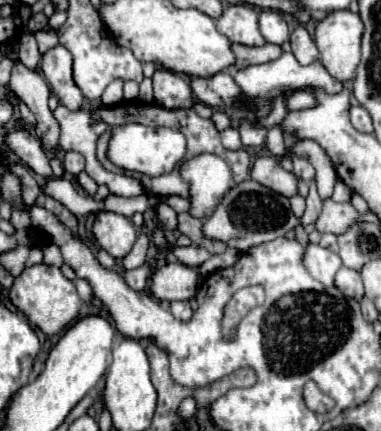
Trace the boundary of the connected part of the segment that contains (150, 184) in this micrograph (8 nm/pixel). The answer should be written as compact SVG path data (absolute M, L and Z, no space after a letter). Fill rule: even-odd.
M172 170L170 174L162 174L162 176L134 174L134 178L138 178L142 182L142 186L148 194L156 194L156 196L180 194L180 196L188 198L188 184L184 184L184 180L180 180L178 170Z

